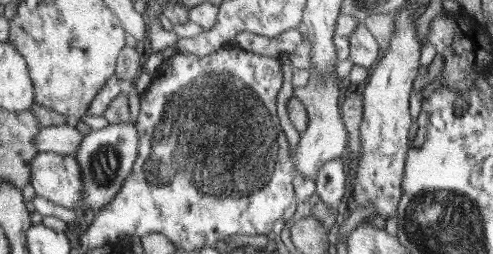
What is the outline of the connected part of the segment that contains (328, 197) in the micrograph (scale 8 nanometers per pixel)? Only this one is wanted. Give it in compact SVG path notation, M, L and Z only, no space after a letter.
M345 157L332 159L322 165L315 178L315 192L319 195L320 202L336 210L346 189L347 169L344 166L346 166Z

